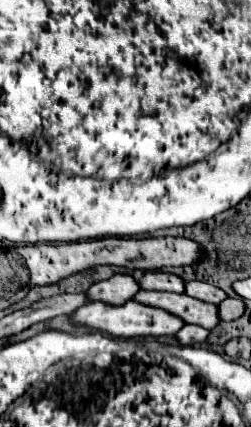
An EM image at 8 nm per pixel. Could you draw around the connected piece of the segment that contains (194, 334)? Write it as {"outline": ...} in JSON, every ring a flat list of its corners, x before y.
{"outline":[[185,324,175,336,183,346,193,346,193,344,201,344,209,338,209,330,201,328,201,326,193,326,193,324]]}

